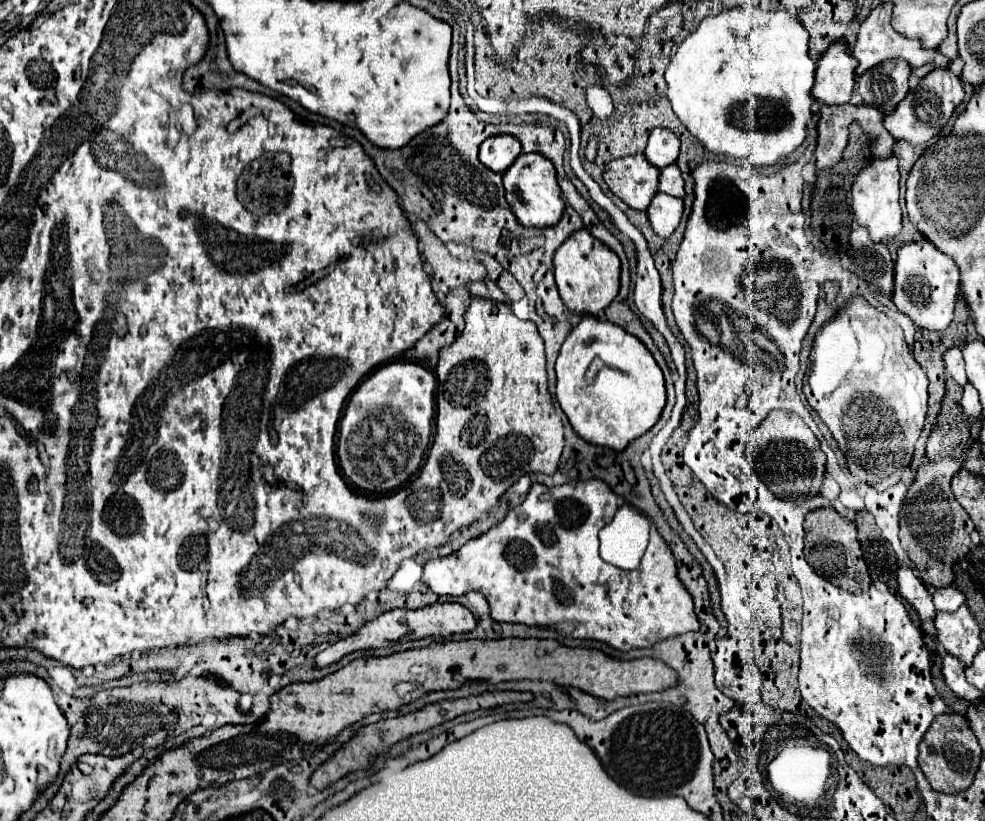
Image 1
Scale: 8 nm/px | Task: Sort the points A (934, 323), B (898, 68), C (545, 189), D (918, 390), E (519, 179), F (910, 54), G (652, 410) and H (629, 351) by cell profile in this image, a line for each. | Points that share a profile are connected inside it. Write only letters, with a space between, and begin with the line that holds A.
A
B
C E
D
F
G H

